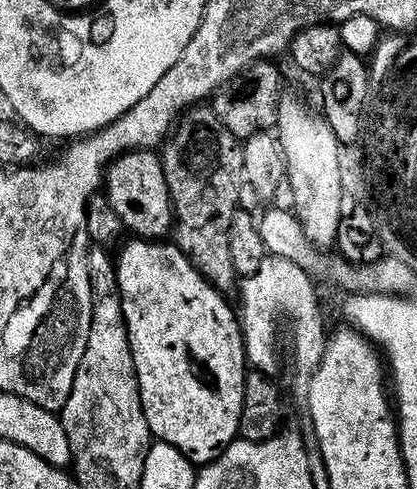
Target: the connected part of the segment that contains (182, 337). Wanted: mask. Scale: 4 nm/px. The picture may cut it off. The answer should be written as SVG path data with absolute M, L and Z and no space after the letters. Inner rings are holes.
M131 239L131 242L120 251L119 257L117 256L115 278L119 284L119 298L123 308L125 327L129 335L129 351L133 351L133 367L139 384L141 407L145 411L145 419L151 428L151 436L177 447L196 466L202 467L218 457L226 446L235 440L239 431L239 416L243 402L243 374L245 372L243 332L240 329L240 318L237 316L236 310L231 310L227 306L228 298L195 270L191 258L186 257L178 245L174 243L163 244L167 243L159 239Z

